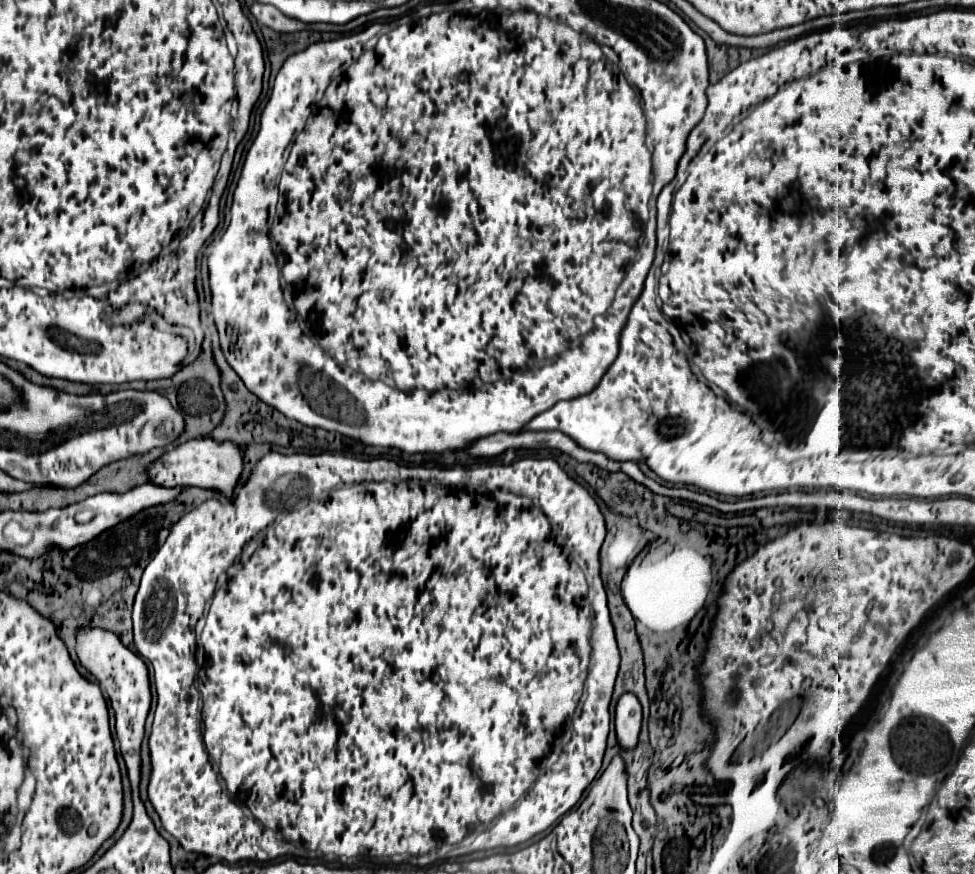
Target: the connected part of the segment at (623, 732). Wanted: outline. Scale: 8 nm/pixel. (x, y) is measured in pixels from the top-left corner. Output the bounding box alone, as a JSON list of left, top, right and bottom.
[616,694,642,750]

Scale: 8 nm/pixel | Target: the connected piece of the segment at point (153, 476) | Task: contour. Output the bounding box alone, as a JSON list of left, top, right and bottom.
[150,438,244,500]

